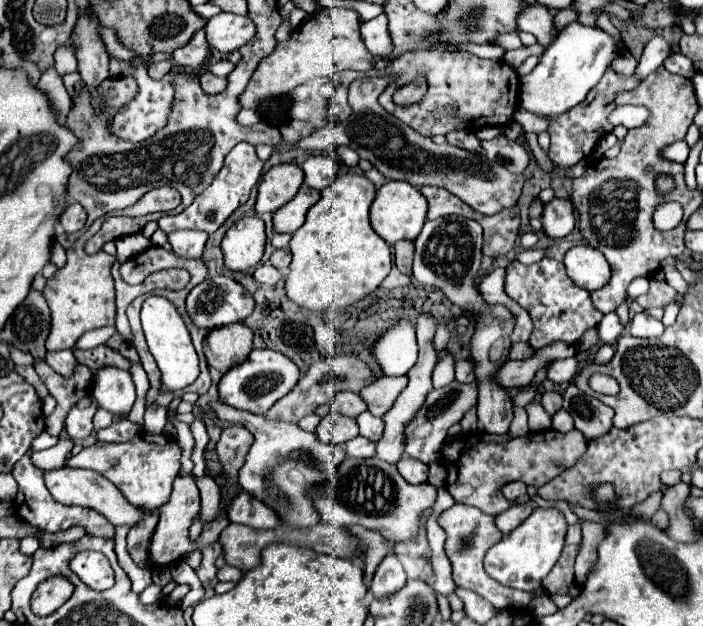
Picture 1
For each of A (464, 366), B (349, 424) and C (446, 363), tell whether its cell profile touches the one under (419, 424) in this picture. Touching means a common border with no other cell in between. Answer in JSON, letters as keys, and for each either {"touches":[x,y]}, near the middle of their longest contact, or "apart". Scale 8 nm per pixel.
{"A":{"touches":[464,382]},"B":"apart","C":{"touches":[445,385]}}

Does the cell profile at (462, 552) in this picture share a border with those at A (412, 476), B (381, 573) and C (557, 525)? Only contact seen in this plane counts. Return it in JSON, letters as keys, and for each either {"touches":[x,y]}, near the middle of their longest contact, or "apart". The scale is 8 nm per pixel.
{"A":"apart","B":"apart","C":{"touches":[497,579]}}

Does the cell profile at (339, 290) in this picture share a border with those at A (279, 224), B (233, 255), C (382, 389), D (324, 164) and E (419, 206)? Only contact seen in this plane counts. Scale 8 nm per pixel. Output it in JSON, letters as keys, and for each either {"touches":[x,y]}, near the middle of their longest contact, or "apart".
{"A":{"touches":[308,211]},"B":"apart","C":"apart","D":{"touches":[332,181]},"E":{"touches":[372,226]}}

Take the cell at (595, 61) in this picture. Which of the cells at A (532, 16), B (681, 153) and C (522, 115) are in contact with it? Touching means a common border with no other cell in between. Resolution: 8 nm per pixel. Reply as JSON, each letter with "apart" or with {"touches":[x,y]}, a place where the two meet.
{"A":{"touches":[552,40]},"B":"apart","C":{"touches":[534,112]}}

